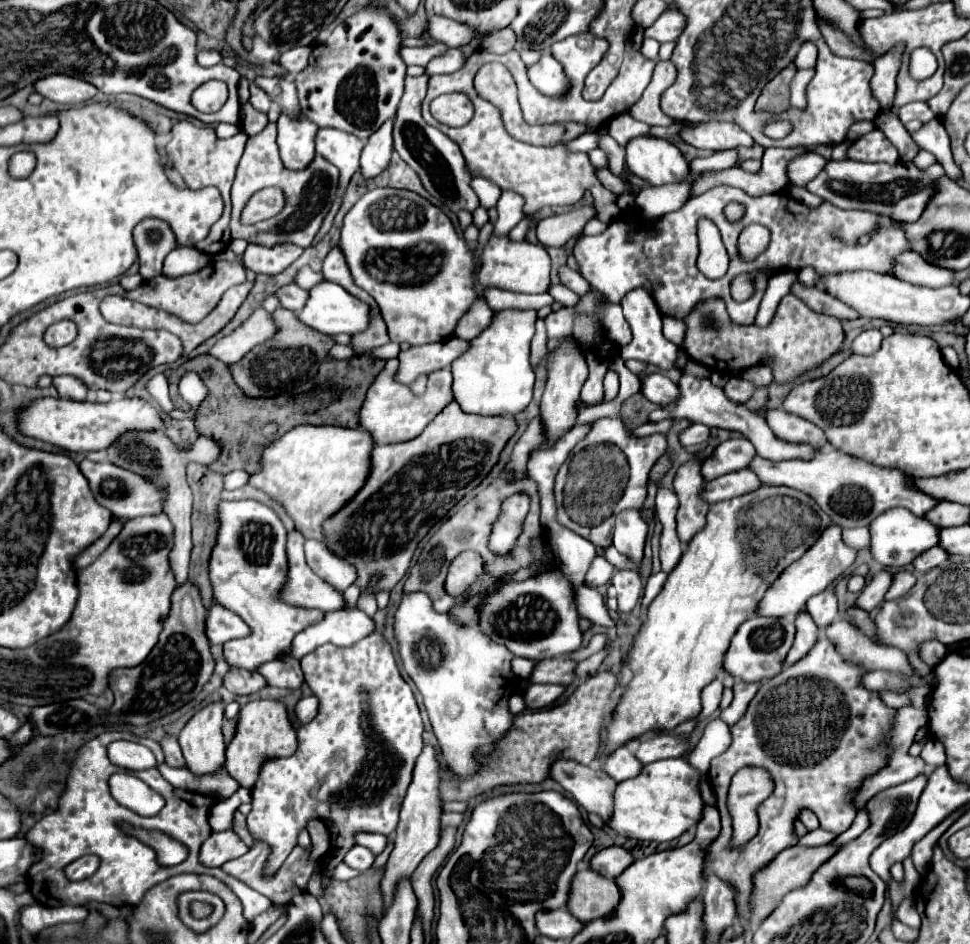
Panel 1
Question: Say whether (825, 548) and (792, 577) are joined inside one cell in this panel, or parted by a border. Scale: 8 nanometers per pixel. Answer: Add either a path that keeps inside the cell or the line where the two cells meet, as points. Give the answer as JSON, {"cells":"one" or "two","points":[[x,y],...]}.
{"cells":"one","points":[[811,576]]}

